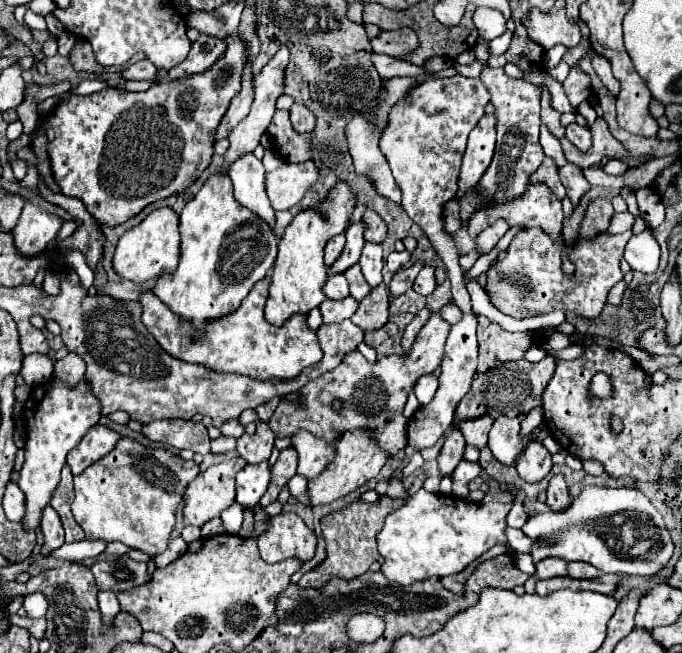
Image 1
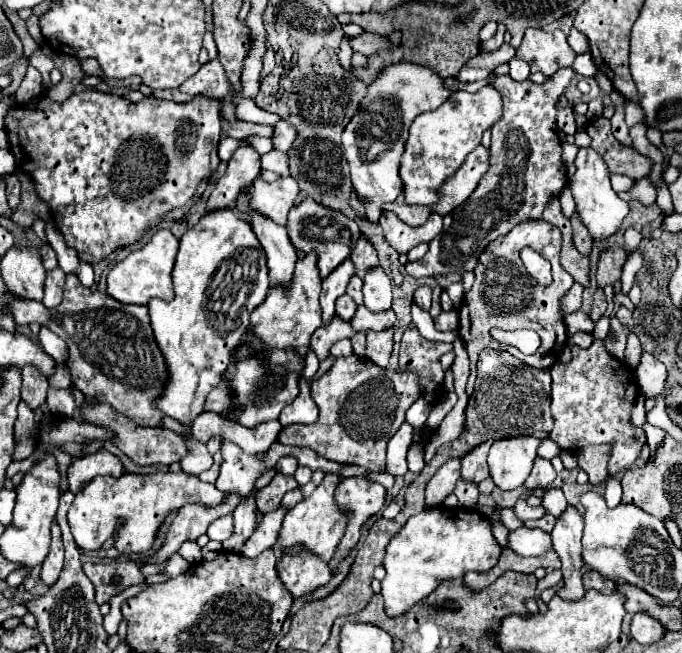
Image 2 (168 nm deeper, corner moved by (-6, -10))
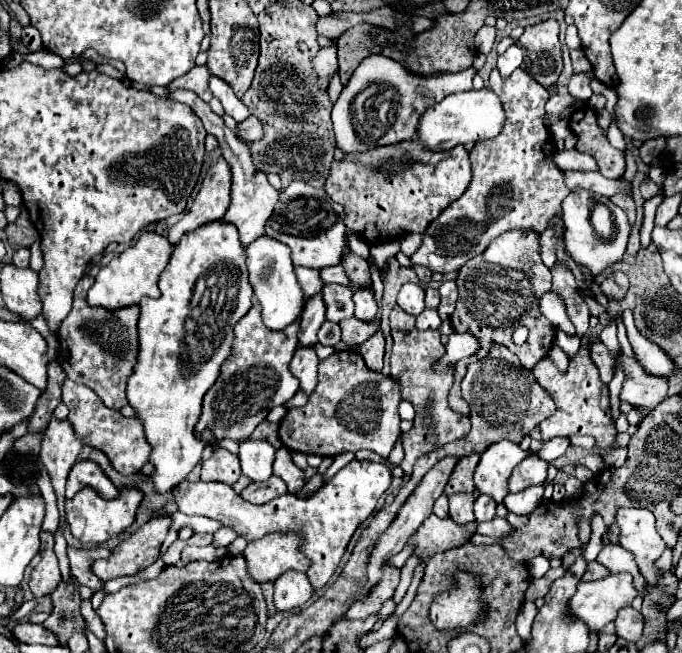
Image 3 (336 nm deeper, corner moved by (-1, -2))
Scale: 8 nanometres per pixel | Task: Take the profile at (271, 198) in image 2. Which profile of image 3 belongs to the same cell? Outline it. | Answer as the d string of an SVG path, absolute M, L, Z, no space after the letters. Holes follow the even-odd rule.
M175 90L175 92L171 92L171 98L191 106L191 110L201 118L205 130L219 140L219 148L223 150L223 158L231 168L231 204L223 216L223 222L233 224L239 230L239 240L243 242L243 246L249 246L255 238L259 238L259 234L263 234L263 226L265 226L267 218L271 216L275 202L279 200L279 190L275 190L267 182L267 176L263 172L257 172L253 168L249 150L243 146L243 142L237 140L235 132L223 124L223 118L211 112L209 104L205 104L201 98L197 98L197 94L191 94L189 90Z

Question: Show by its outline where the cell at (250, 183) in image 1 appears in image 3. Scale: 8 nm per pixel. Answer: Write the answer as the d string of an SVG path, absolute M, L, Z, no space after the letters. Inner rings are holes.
M257 238L251 246L247 246L247 274L249 274L249 284L253 288L253 296L257 298L257 304L261 306L261 318L263 324L269 330L283 330L285 326L293 324L299 314L305 308L305 296L303 290L297 282L291 254L287 246L281 242L275 242L271 238Z

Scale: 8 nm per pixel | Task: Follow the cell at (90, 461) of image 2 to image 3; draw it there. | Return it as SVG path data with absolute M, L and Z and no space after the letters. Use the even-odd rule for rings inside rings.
M89 460L77 462L67 478L67 498L73 498L79 490L93 488L99 496L107 500L115 500L119 496L119 490L113 486L113 482L103 474L103 470Z

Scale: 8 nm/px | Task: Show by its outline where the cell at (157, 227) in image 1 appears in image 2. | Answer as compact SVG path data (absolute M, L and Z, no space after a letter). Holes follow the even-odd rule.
M158 230L150 242L128 254L122 262L118 262L110 274L108 274L108 294L124 304L148 304L150 298L158 296L164 300L174 298L174 286L172 286L172 270L176 262L178 252L178 238L170 230Z

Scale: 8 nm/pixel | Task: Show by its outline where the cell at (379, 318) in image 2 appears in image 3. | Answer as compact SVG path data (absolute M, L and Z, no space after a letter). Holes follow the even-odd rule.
M347 318L341 324L341 342L345 344L363 344L377 332L373 322L355 322L355 318Z

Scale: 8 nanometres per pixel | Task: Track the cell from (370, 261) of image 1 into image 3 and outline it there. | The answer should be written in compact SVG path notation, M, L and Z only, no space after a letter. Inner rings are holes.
M373 288L371 290L355 290L355 296L353 296L353 302L355 302L355 312L353 316L361 322L371 322L375 318L375 312L377 312L377 302L375 302L375 296L373 296Z

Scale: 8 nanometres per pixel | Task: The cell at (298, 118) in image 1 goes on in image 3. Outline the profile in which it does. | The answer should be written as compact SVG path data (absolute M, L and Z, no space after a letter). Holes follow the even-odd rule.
M249 116L247 120L239 122L239 132L237 132L237 138L241 140L259 140L263 136L263 128L261 128L261 122L255 118L255 116Z

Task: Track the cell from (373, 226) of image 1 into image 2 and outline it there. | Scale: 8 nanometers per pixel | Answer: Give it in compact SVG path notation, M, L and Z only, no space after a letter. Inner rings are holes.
M362 234L360 240L356 242L356 248L352 250L350 258L356 264L356 272L358 274L366 274L366 270L370 270L372 266L378 264L378 250L372 244L372 240Z

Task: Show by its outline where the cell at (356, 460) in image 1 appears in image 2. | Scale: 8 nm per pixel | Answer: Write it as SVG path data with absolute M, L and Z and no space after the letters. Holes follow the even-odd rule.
M326 474L324 480L320 482L320 486L314 490L314 494L304 498L302 502L298 502L284 516L284 524L282 524L282 530L280 530L280 536L278 536L278 544L280 544L282 550L288 550L296 544L302 544L302 546L308 546L312 552L316 552L324 560L330 560L334 556L336 546L338 546L340 538L344 536L344 528L348 526L348 518L350 518L336 504L338 484L340 484L338 474Z

